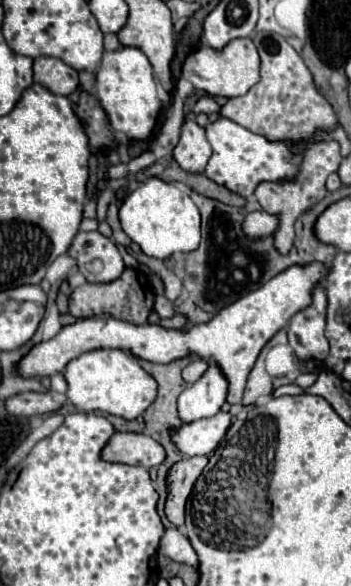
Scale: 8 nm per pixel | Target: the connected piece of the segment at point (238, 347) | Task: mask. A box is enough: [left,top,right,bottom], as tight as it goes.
[19,266,325,404]

